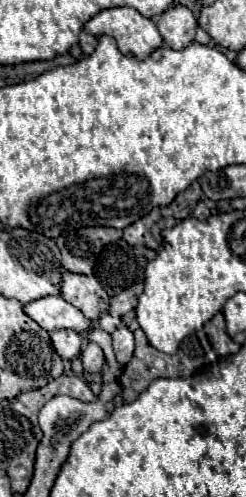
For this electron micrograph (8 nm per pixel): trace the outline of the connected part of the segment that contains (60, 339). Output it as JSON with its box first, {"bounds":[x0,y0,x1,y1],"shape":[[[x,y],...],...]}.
{"bounds":[49,329,81,359],"shape":[[[59,329],[59,331],[53,331],[49,335],[51,335],[53,347],[55,347],[55,351],[59,353],[61,359],[73,359],[73,357],[79,355],[79,351],[81,351],[81,337],[79,337],[77,331]]]}

